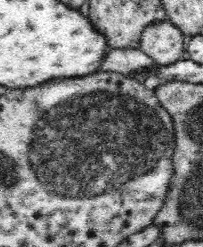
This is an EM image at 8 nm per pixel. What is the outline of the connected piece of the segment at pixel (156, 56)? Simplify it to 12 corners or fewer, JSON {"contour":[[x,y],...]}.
{"contour":[[166,20],[142,31],[155,65],[187,57],[180,29]]}

